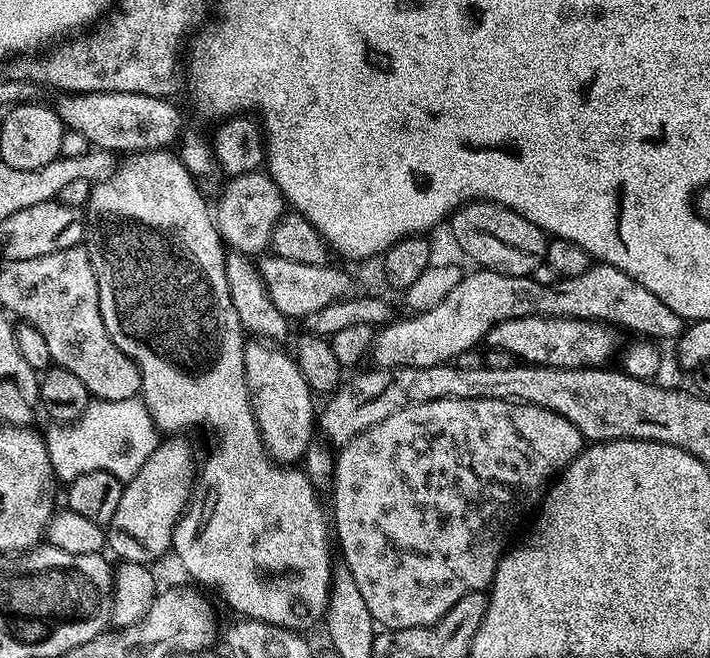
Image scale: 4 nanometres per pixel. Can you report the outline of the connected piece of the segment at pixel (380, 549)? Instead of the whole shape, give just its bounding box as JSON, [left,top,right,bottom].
[330,400,585,630]

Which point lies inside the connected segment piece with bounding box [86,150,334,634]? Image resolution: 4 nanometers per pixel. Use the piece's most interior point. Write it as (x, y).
(151, 234)

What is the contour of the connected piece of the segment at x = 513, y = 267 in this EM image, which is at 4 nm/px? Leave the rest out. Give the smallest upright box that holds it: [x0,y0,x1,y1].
[451,200,549,276]

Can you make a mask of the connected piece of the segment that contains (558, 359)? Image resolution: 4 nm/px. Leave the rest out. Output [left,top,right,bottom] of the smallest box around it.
[483,316,617,368]

